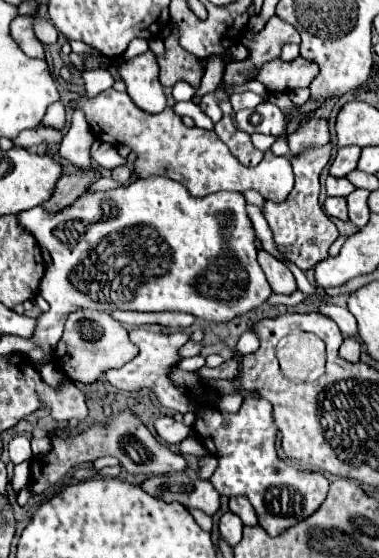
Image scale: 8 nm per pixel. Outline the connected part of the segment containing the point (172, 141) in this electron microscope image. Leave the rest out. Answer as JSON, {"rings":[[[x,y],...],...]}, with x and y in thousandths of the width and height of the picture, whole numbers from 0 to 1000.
{"rings":[[[282,159],[251,177],[208,177],[208,188],[224,195],[230,220],[261,253],[293,256],[303,263],[340,260],[361,274],[356,310],[383,321],[393,314],[435,314],[456,324],[488,328],[493,342],[509,353],[541,353],[573,342],[652,342],[673,339],[699,357],[752,360],[757,346],[773,339],[773,303],[757,281],[731,281],[715,271],[699,271],[694,289],[678,299],[636,296],[599,267],[599,260],[567,242],[567,235],[541,235],[525,228],[488,228],[478,210],[441,192],[430,203],[393,206],[351,188],[340,170],[325,163]]]}

